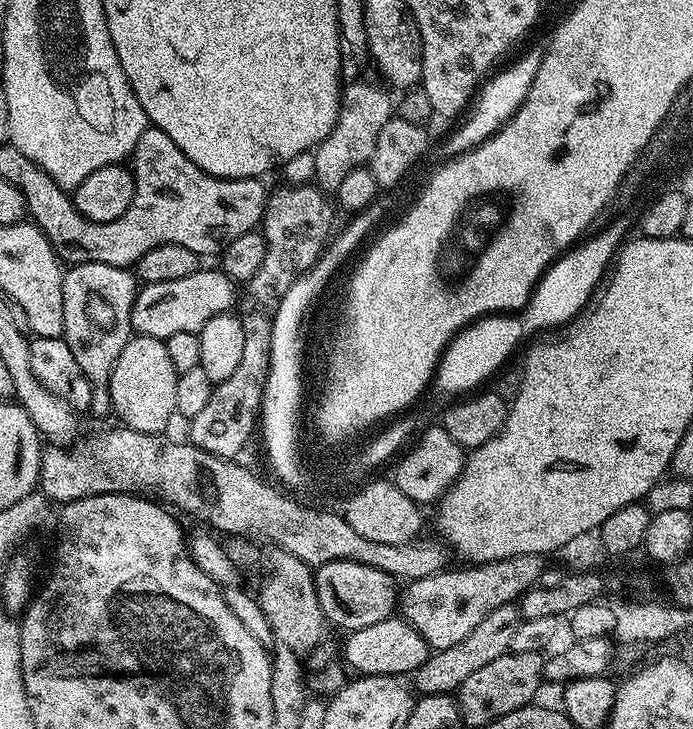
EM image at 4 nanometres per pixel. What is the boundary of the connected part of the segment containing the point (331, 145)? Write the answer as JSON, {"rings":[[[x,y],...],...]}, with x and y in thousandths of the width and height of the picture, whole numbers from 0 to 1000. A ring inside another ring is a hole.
{"rings":[[[514,110],[509,115],[495,117],[491,154],[485,158],[482,173],[453,204],[453,251],[463,263],[483,266],[498,248],[499,239],[512,230],[527,229],[535,221],[540,200],[545,200],[545,184],[551,184],[551,173],[557,173],[557,167],[569,159],[567,128],[553,114],[548,115],[537,110]]]}

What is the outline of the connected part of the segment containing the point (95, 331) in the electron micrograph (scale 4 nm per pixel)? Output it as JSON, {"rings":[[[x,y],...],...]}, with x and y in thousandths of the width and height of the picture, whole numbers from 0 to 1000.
{"rings":[[[107,362],[92,374],[89,425],[95,431],[95,447],[89,465],[107,484],[107,497],[118,502],[118,510],[133,525],[131,569],[150,571],[162,565],[156,525],[165,497],[170,497],[170,486],[176,486],[182,469],[192,460],[190,416],[198,399],[199,385],[183,368]]]}

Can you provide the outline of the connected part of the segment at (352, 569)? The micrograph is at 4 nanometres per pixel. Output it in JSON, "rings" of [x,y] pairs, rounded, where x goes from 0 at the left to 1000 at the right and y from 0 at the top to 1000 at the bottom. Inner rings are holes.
{"rings":[[[478,768],[455,781],[456,813],[459,831],[465,831],[465,842],[475,857],[496,861],[502,867],[528,864],[528,859],[541,859],[553,850],[561,850],[574,834],[574,801],[563,787],[551,782],[540,782],[540,776],[528,776],[522,771],[504,768]]]}

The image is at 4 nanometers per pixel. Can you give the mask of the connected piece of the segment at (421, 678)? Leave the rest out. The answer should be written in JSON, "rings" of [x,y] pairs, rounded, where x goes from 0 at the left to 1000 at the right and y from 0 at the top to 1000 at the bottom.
{"rings":[[[743,827],[701,842],[701,848],[696,848],[696,853],[690,853],[690,859],[684,859],[684,864],[672,870],[672,875],[667,875],[667,881],[655,881],[655,886],[632,889],[619,897],[615,908],[609,908],[609,914],[603,914],[603,919],[593,923],[593,942],[606,955],[657,951],[667,941],[667,936],[678,930],[678,925],[685,925],[694,914],[713,908],[713,903],[729,900],[736,893],[736,875],[742,875],[752,849],[749,833]]]}

